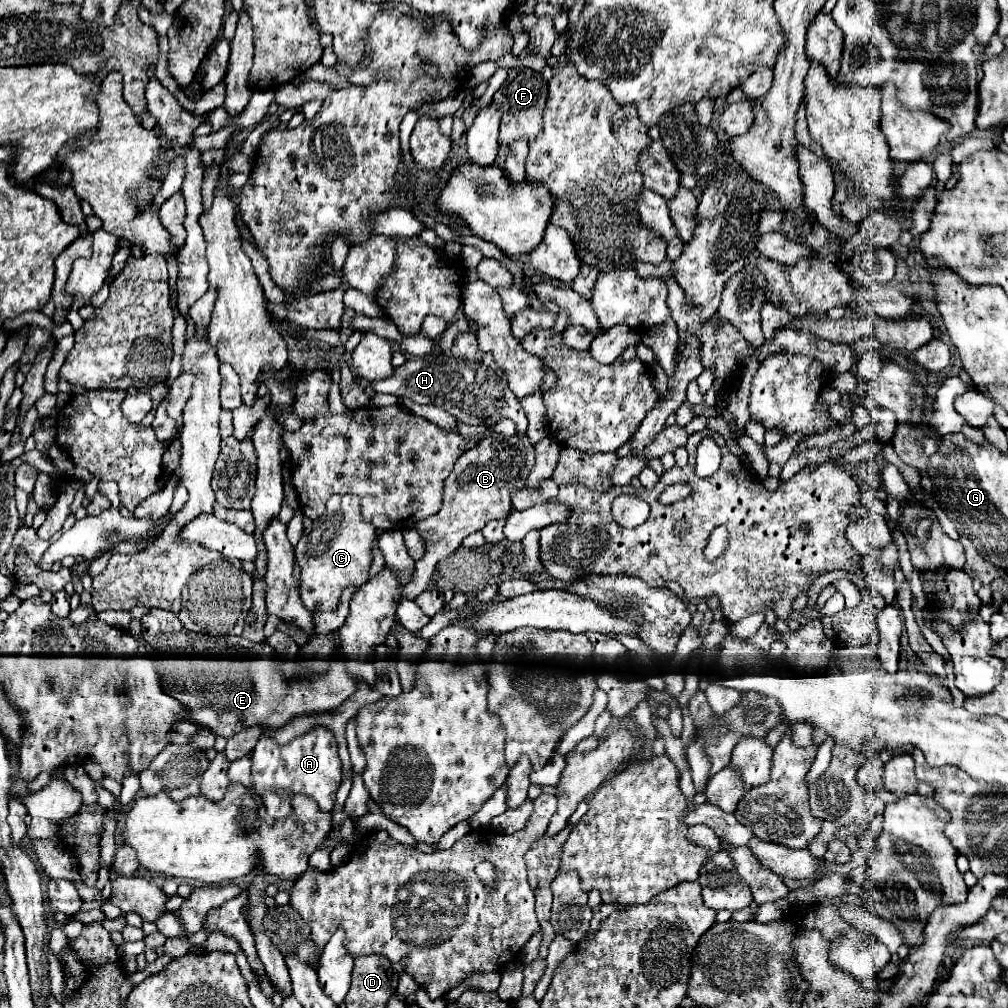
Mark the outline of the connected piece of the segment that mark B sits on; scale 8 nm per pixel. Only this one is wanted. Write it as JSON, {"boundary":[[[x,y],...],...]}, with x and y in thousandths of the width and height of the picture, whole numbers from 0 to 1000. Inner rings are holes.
{"boundary":[[[508,433],[496,442],[488,442],[486,435],[480,435],[472,444],[464,446],[454,454],[448,470],[440,478],[438,506],[413,520],[413,526],[423,540],[423,552],[413,558],[411,573],[405,581],[401,581],[403,595],[411,595],[425,583],[435,556],[448,550],[464,530],[478,526],[486,516],[496,516],[504,512],[504,508],[508,506],[506,492],[522,482],[522,474],[528,462],[530,462],[530,444],[522,433],[520,435]]]}

